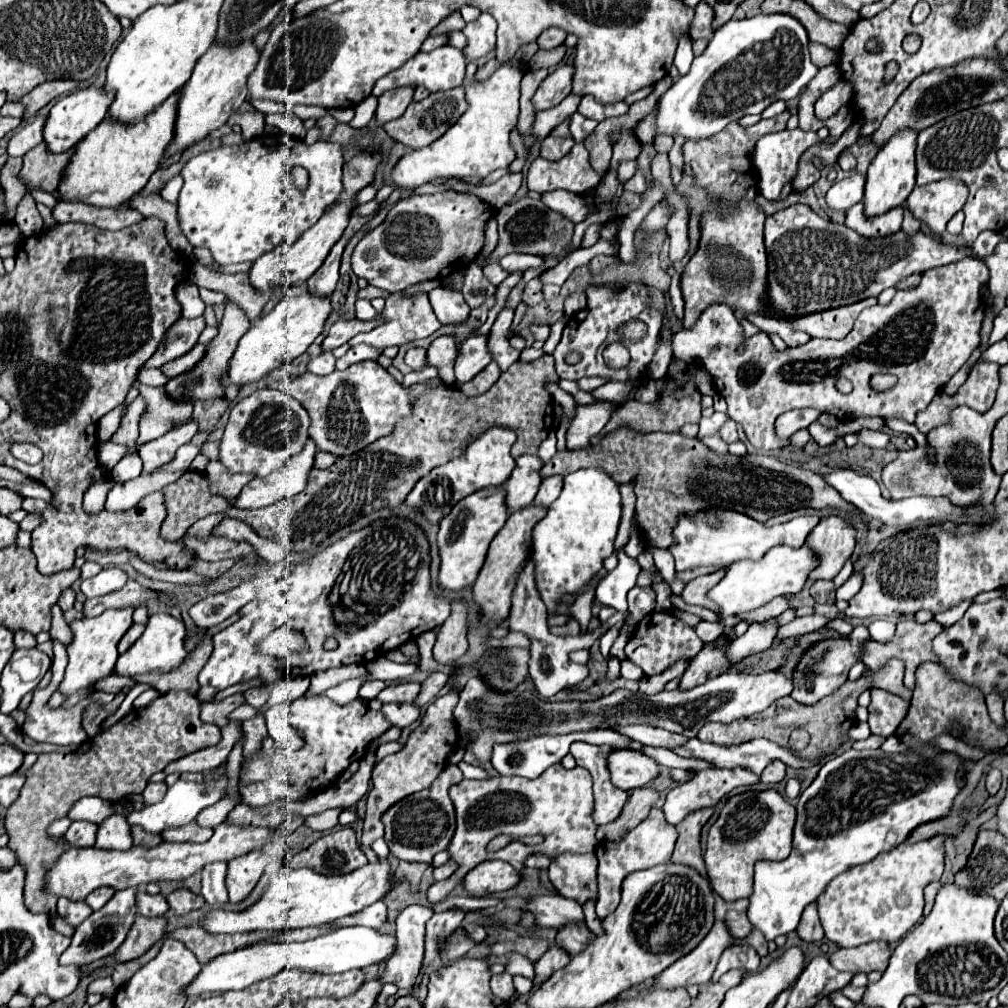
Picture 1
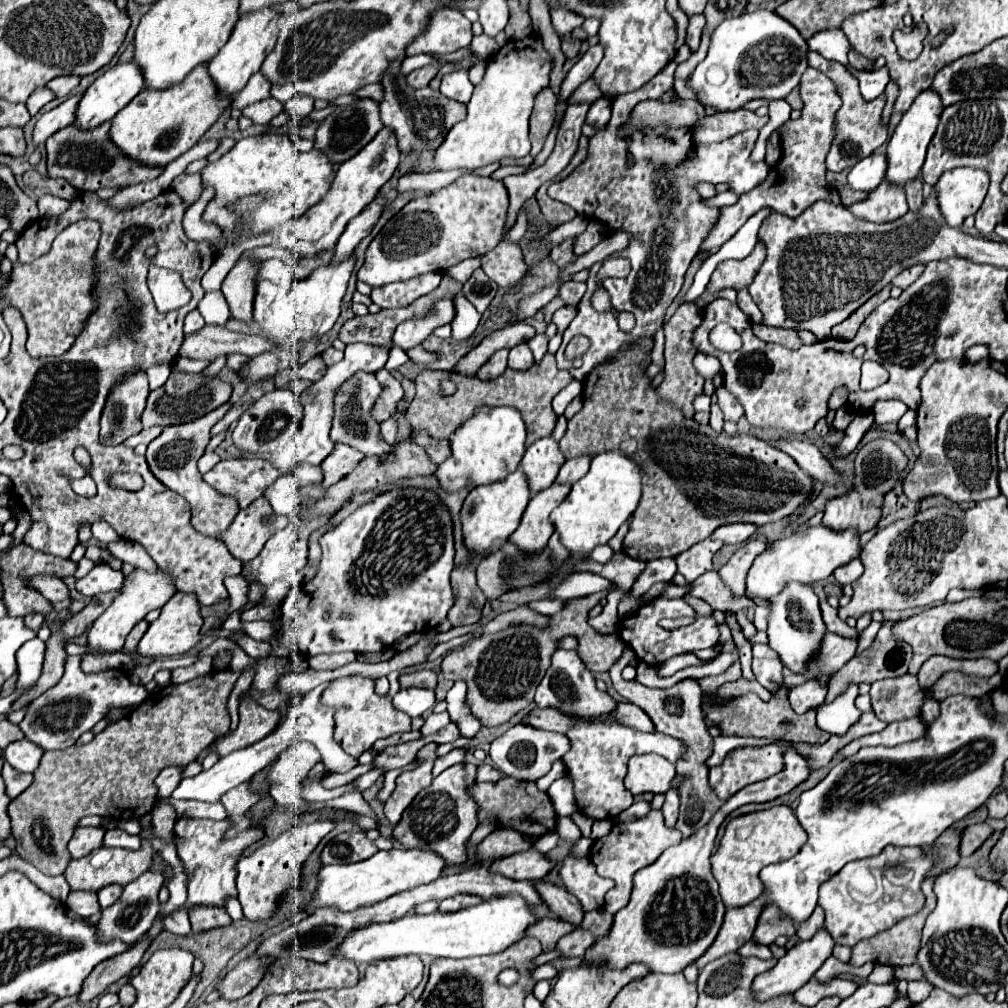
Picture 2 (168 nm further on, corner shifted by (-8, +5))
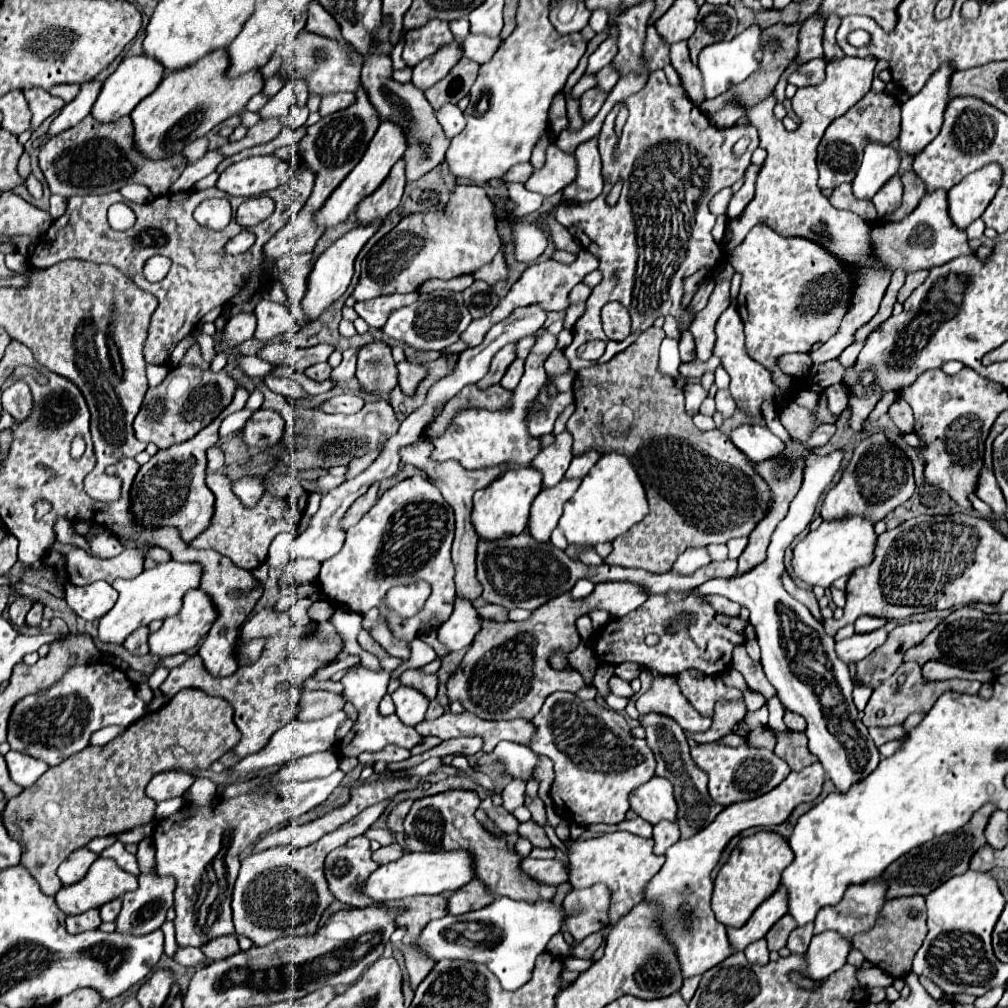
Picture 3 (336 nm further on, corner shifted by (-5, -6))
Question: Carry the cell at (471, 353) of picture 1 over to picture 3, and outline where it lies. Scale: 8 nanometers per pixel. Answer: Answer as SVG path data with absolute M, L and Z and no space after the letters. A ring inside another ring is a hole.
M528 335L528 337L524 337L524 339L520 339L518 341L518 359L526 359L528 357L528 353L530 353L530 349L532 349L532 345L536 343L536 335Z

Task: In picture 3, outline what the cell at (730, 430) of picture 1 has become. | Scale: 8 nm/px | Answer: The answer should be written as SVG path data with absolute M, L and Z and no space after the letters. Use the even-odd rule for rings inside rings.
M718 389L718 393L716 393L714 399L716 399L716 409L722 413L724 419L730 417L736 411L736 403L734 403L734 399L732 399L732 395L730 395L728 389Z

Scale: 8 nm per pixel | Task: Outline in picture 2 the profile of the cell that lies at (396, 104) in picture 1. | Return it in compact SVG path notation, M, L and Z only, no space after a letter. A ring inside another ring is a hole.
M419 68L419 70L413 70L409 76L407 76L407 84L411 88L425 88L429 86L431 78L437 74L435 68Z

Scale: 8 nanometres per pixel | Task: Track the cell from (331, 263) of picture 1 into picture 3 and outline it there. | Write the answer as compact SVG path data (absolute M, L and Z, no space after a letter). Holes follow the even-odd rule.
M400 159L392 171L388 173L388 177L384 179L384 183L370 193L366 199L362 199L362 203L358 205L358 223L366 223L366 219L386 219L388 213L392 209L398 207L402 191L404 191L406 179L404 179L404 159Z

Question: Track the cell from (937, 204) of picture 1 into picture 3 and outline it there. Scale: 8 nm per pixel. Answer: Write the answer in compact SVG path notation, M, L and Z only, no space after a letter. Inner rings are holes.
M988 163L980 171L966 175L958 185L948 191L950 217L958 229L966 229L974 219L978 219L984 209L994 199L1002 183L1002 167L998 163Z

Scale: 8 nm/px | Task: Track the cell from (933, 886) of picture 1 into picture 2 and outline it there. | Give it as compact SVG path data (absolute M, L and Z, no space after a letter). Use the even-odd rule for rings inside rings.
M935 876L927 878L923 884L923 892L925 892L925 908L921 912L917 912L917 916L911 916L907 920L901 920L901 924L895 924L889 932L881 932L881 936L873 936L869 940L861 940L861 944L853 946L853 954L849 964L853 966L863 966L865 962L877 962L877 964L887 964L887 966L905 966L905 964L913 964L915 956L917 956L917 948L919 948L919 938L921 938L921 928L925 918L931 914L931 910L935 908L935 892L933 892L933 882Z

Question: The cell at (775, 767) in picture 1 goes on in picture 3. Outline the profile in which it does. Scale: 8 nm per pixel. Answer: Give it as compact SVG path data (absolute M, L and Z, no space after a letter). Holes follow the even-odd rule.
M812 763L800 771L790 771L790 775L770 793L758 799L750 799L746 803L734 803L726 807L706 829L698 831L688 839L680 839L666 851L666 863L660 873L648 883L644 899L656 899L660 903L660 921L670 941L676 945L684 977L704 975L708 969L720 965L724 959L734 955L734 949L726 937L726 927L722 927L722 923L714 919L714 913L710 909L710 873L720 861L720 855L728 841L748 827L782 825L796 805L812 803L822 793L822 783L824 769L820 767L820 763ZM686 887L694 891L690 895L680 895Z

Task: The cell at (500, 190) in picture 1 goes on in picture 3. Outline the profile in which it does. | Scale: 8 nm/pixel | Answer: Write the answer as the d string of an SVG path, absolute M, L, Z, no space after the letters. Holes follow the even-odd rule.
M590 73L590 75L584 75L576 85L574 85L574 95L582 95L584 91L588 91L590 87L594 87L596 85L596 75L594 73Z

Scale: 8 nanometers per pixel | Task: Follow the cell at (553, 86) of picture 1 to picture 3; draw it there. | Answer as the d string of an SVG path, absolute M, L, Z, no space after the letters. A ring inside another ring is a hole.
M612 29L612 31L610 31L610 37L608 37L604 43L600 43L600 47L590 55L586 73L598 73L602 67L606 67L606 65L614 59L614 55L618 53L616 41L618 41L618 35L616 35L616 31Z

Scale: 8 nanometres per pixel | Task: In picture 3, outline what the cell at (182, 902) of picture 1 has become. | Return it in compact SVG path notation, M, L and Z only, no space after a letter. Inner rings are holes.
M228 935L228 937L222 937L222 939L214 939L214 943L206 943L206 947L202 947L202 953L208 959L214 959L214 961L228 959L228 957L240 953L238 939L234 935Z

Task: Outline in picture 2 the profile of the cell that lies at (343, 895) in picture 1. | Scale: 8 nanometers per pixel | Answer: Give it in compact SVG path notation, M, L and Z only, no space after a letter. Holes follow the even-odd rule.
M379 850L373 858L341 864L341 866L321 866L317 872L317 888L313 898L307 902L305 910L315 912L317 908L337 908L341 912L355 910L361 906L371 906L387 900L397 892L411 890L421 884L429 884L439 878L445 868L445 860L435 852L425 850Z

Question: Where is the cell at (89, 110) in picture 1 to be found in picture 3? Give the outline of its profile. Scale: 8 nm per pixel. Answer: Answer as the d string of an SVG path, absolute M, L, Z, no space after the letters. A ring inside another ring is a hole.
M148 55L124 57L124 61L118 65L118 69L102 85L102 91L100 91L100 95L94 103L94 111L92 111L94 119L110 123L124 115L130 115L132 109L160 85L162 77L164 77L164 67L156 59L152 59Z

